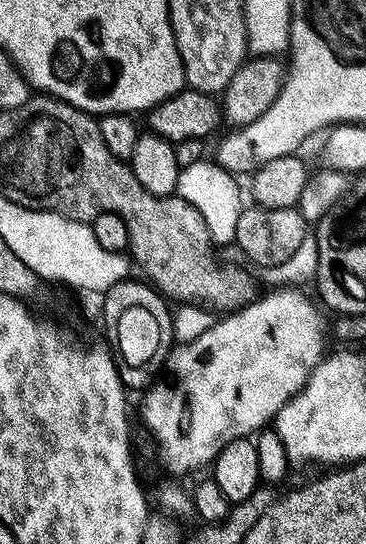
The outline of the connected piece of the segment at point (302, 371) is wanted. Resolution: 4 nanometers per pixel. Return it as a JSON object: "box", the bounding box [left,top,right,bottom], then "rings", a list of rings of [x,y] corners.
{"box":[141,286,327,472],"rings":[[[284,286],[284,287],[274,287],[272,290],[269,290],[265,296],[262,295],[260,298],[253,301],[252,304],[246,304],[244,308],[238,308],[236,312],[228,313],[224,318],[218,319],[208,330],[206,330],[203,334],[199,334],[199,338],[195,338],[194,340],[186,340],[184,342],[178,343],[176,347],[170,351],[169,355],[164,357],[163,365],[165,364],[165,372],[163,368],[163,375],[144,393],[145,401],[141,404],[141,416],[143,419],[145,419],[145,428],[147,431],[150,432],[151,435],[153,435],[153,440],[155,443],[157,443],[157,452],[159,455],[161,455],[161,464],[163,467],[166,468],[169,472],[193,472],[196,470],[196,468],[201,468],[204,466],[212,465],[213,461],[217,459],[217,455],[225,449],[225,445],[229,444],[232,440],[238,439],[238,438],[249,438],[254,435],[258,430],[264,429],[266,427],[265,424],[274,419],[277,415],[277,411],[285,405],[286,402],[290,400],[291,397],[295,395],[296,392],[300,392],[301,388],[304,384],[306,384],[309,381],[309,375],[313,373],[315,370],[315,366],[317,364],[320,364],[323,357],[326,355],[327,347],[325,348],[325,320],[323,317],[321,317],[322,309],[318,307],[318,305],[315,303],[314,297],[310,295],[308,296],[307,293],[303,292],[305,290],[302,290],[300,287],[297,286]]]}

